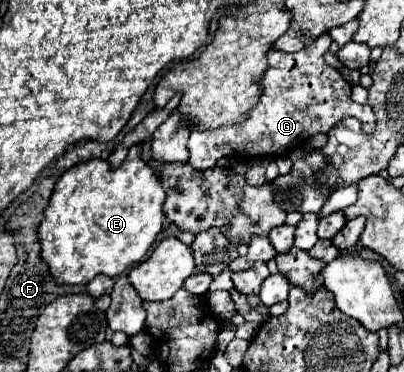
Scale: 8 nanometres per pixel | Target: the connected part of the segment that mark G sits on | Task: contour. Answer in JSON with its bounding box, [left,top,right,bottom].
[187,33,375,169]

